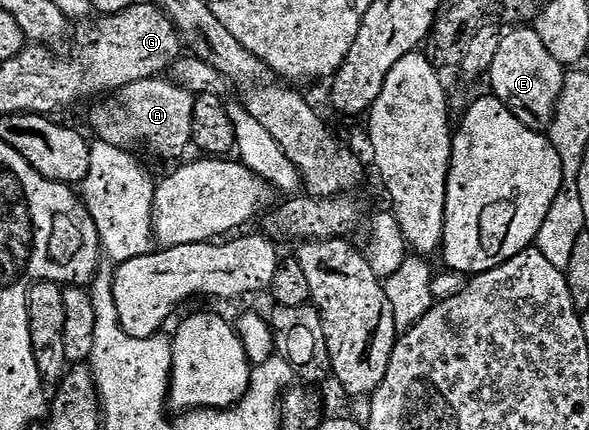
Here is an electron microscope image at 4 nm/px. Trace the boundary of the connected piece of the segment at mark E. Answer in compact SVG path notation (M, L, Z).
M516 26L501 35L498 55L487 79L492 80L491 95L503 102L523 124L535 132L547 133L562 94L565 75L565 65L560 64L550 50L546 50L535 27Z

